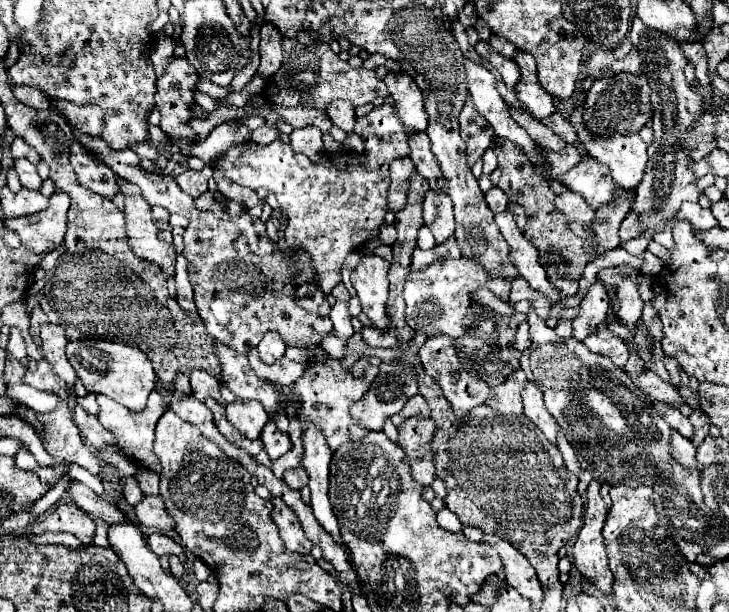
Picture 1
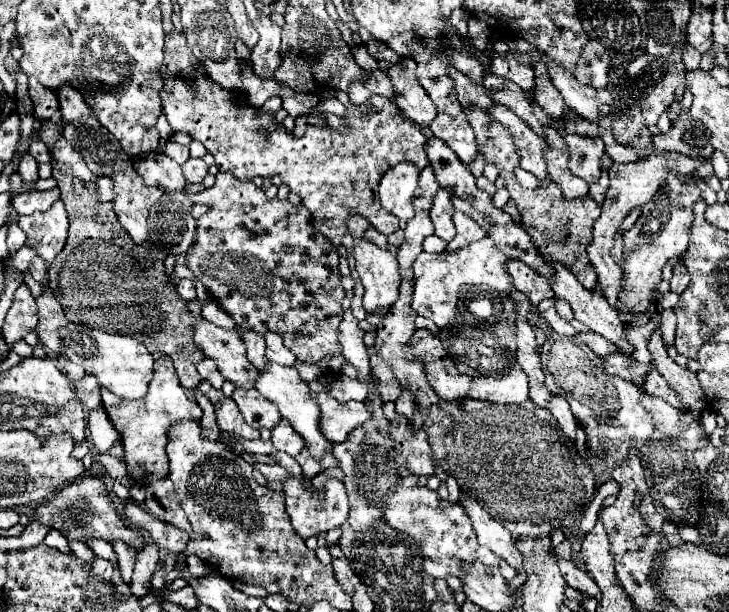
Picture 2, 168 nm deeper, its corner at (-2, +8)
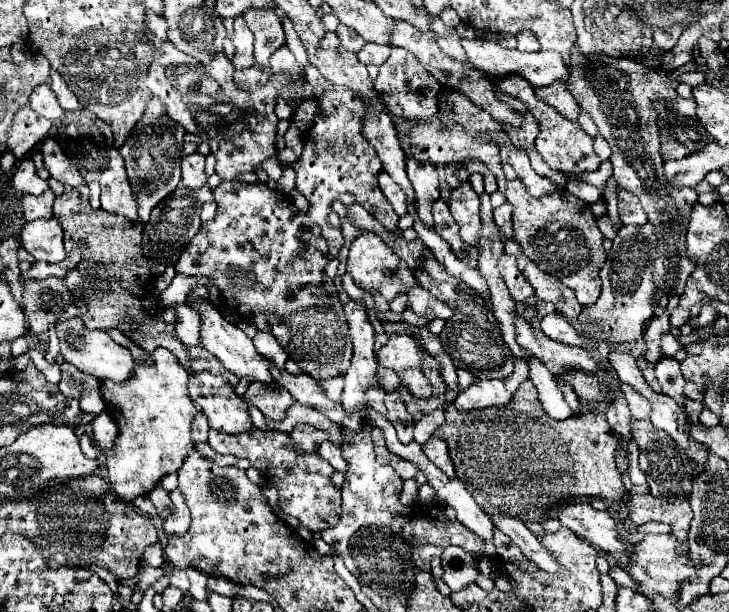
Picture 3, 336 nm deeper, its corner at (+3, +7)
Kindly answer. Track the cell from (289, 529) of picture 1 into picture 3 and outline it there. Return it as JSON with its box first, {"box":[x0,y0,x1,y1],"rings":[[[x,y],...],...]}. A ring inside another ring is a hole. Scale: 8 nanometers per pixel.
{"box":[208,427,342,535],"rings":[[[256,427],[242,435],[224,435],[216,429],[210,429],[210,437],[208,437],[208,443],[216,453],[246,457],[246,459],[250,459],[252,467],[256,467],[258,471],[262,471],[270,477],[272,485],[278,489],[280,509],[286,515],[296,517],[300,521],[300,529],[298,529],[300,535],[304,535],[306,531],[316,533],[316,531],[330,529],[338,523],[338,519],[342,515],[340,489],[334,487],[330,481],[334,469],[320,455],[316,455],[316,453],[310,455],[310,453],[298,451],[290,441],[292,439],[286,433],[260,431]]]}

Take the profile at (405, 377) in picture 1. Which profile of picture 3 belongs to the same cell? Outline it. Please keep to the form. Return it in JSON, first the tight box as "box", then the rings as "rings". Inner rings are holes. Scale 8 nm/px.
{"box":[266,401,342,443],"rings":[[[298,401],[288,409],[286,417],[282,421],[272,421],[266,419],[266,427],[272,431],[282,431],[282,433],[290,433],[290,429],[294,429],[298,423],[306,423],[312,425],[314,429],[322,429],[326,433],[330,433],[330,441],[332,443],[340,443],[342,435],[340,435],[340,425],[332,423],[326,415],[322,415],[320,411],[314,411],[310,407],[302,407],[298,405]]]}

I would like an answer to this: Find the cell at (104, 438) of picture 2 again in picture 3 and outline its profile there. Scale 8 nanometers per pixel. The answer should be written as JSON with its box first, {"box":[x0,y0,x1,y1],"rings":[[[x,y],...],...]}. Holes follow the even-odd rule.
{"box":[79,389,104,415],"rings":[[[100,389],[84,391],[82,397],[79,398],[79,406],[84,413],[96,413],[96,415],[100,415],[104,411],[104,399],[102,399]]]}

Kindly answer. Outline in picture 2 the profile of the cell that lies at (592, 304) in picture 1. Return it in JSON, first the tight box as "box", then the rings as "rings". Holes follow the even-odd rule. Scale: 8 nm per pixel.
{"box":[587,152,701,308],"rings":[[[671,152],[669,156],[647,156],[645,160],[639,162],[629,162],[629,164],[617,164],[613,162],[613,168],[609,168],[609,190],[607,196],[601,204],[601,216],[595,220],[593,224],[593,240],[587,246],[587,256],[589,262],[597,274],[597,284],[601,294],[605,296],[605,300],[615,308],[619,302],[619,294],[621,294],[621,268],[617,266],[617,262],[611,258],[611,248],[615,242],[615,234],[621,230],[621,222],[625,220],[625,216],[637,208],[647,204],[647,200],[651,200],[651,196],[655,194],[655,188],[659,184],[663,184],[663,176],[673,170],[675,174],[683,176],[683,174],[691,174],[697,166],[701,164],[701,160],[697,158],[687,158],[683,154]]]}

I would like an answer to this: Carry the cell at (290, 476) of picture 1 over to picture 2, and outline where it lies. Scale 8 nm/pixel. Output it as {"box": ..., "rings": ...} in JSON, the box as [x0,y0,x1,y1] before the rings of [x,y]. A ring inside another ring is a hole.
{"box":[295,450,335,478],"rings":[[[301,450],[301,452],[295,456],[295,460],[297,460],[299,466],[303,468],[303,476],[305,476],[305,478],[313,478],[313,476],[317,476],[319,472],[323,472],[323,470],[327,470],[329,466],[335,464],[335,458],[331,456],[331,452],[329,452],[327,456],[323,456],[321,462],[317,462],[317,460],[311,460],[311,456],[307,456],[307,450]]]}

